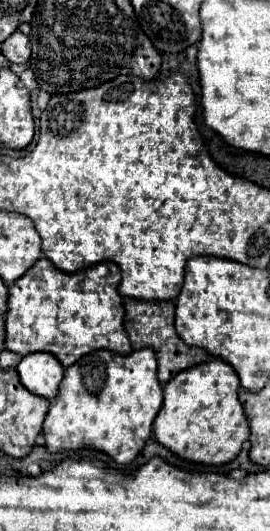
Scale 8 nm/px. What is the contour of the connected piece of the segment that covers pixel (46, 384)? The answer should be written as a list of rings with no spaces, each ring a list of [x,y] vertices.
[[[33,352],[21,358],[17,372],[21,384],[25,384],[29,392],[53,400],[63,380],[65,368],[61,366],[61,362],[57,362],[57,358],[53,358],[53,354]]]

